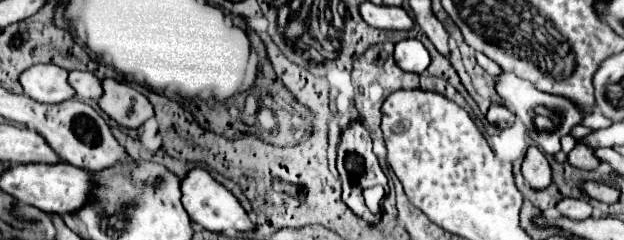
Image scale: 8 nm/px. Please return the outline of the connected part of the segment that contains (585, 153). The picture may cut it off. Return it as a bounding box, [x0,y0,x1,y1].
[568,145,600,171]

